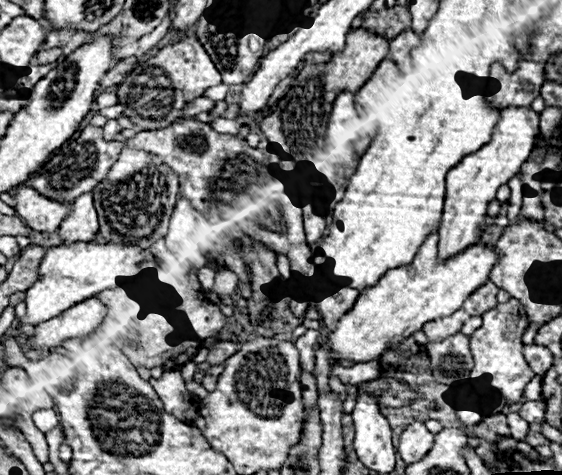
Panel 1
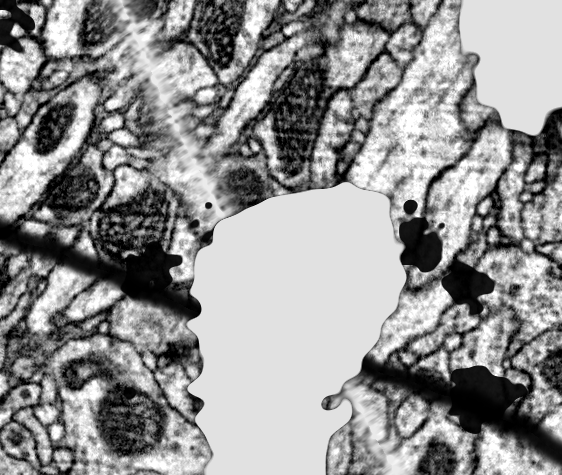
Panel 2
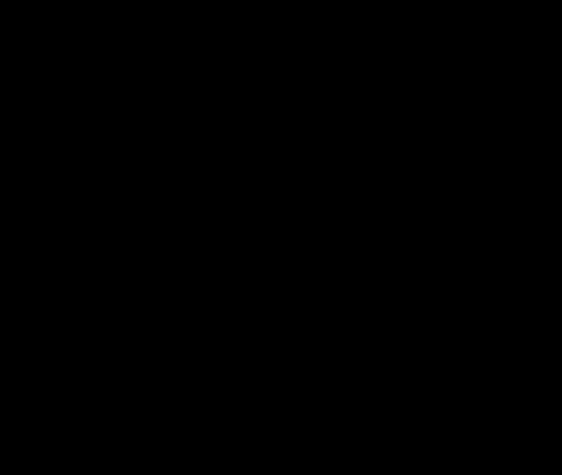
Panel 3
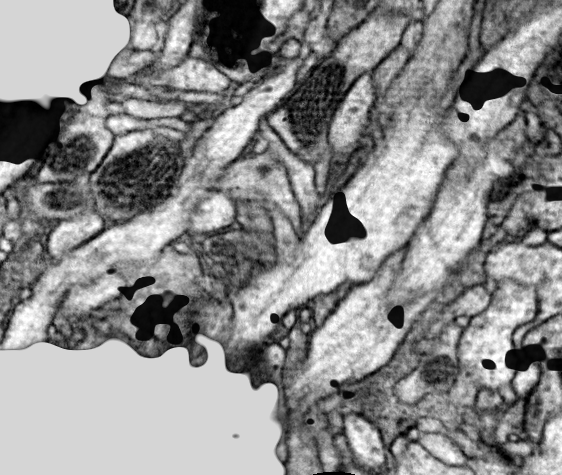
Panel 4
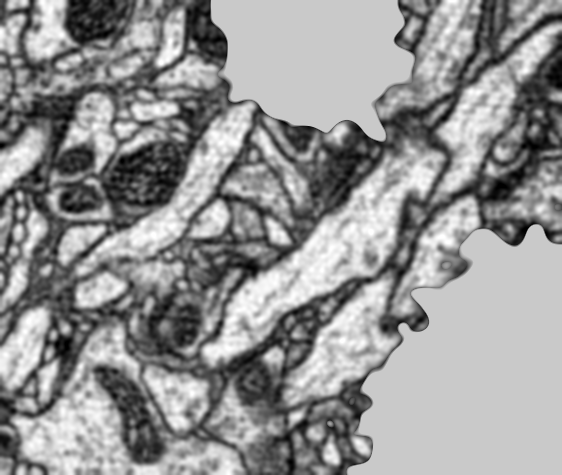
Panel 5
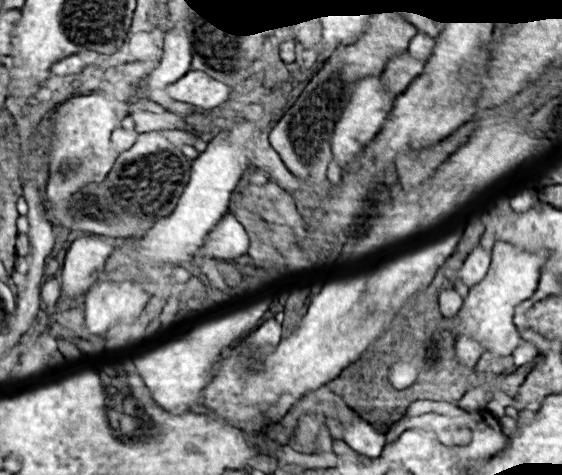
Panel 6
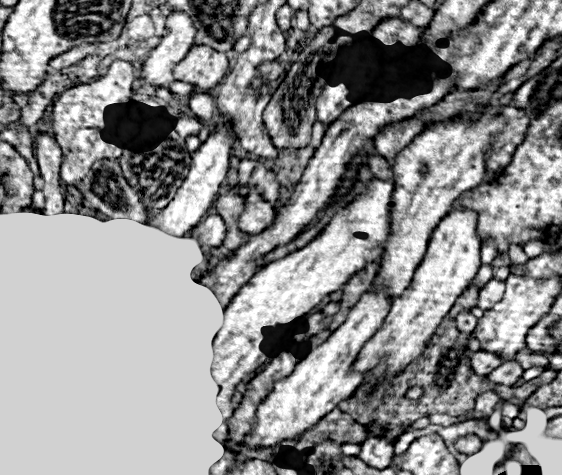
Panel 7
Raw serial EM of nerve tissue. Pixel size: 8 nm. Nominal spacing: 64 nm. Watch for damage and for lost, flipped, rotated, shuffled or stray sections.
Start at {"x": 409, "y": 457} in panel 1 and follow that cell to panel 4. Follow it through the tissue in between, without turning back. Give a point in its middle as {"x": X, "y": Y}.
{"x": 399, "y": 448}

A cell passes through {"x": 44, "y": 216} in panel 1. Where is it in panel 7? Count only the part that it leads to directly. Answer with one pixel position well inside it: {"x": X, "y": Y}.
{"x": 106, "y": 189}

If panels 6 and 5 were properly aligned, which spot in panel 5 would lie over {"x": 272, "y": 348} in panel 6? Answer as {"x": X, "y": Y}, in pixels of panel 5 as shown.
{"x": 277, "y": 372}

